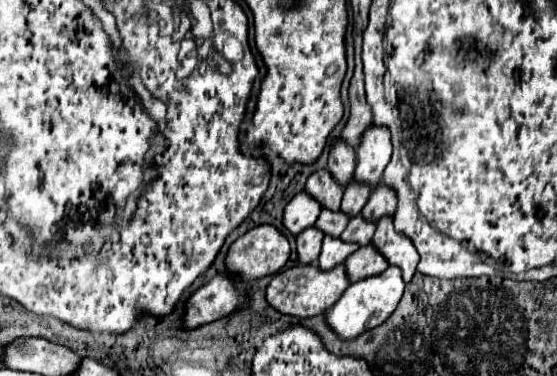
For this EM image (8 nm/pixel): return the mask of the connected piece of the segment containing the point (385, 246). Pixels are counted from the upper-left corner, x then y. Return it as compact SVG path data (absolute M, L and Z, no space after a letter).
M379 219L377 231L373 235L373 243L391 265L401 267L403 279L405 279L405 283L409 283L417 269L419 253L415 251L415 245L411 245L411 239L407 239L405 235L399 235L399 231L395 231L393 219Z

